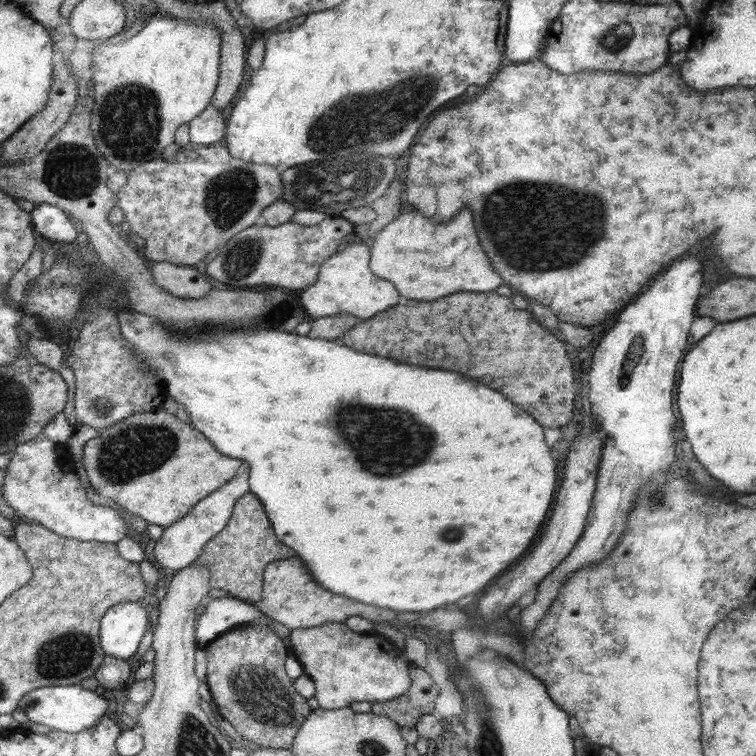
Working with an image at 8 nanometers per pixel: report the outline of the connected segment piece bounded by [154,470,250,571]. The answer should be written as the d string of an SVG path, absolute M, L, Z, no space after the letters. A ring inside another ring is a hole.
M249 471L237 474L232 481L228 481L220 489L210 493L208 497L202 499L194 508L182 517L176 524L167 526L163 530L163 535L156 541L154 555L155 562L163 568L170 570L185 569L190 566L205 550L206 543L221 533L229 524L230 517L233 516L234 505L244 494L250 493Z

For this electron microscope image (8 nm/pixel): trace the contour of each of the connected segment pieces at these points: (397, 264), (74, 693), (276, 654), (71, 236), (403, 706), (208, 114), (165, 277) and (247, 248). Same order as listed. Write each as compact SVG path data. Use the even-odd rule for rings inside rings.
M406 208L400 216L386 225L385 228L372 241L374 245L373 260L370 268L378 278L386 279L393 283L405 300L437 301L442 297L448 297L454 292L490 292L502 286L502 278L492 270L490 258L484 254L478 234L474 228L474 218L470 210L462 210L462 214L454 216L450 226L436 226L426 216L422 216L418 210Z
M82 685L44 686L25 694L17 710L26 713L32 722L47 726L51 731L76 734L97 725L106 716L108 700L92 690L84 689Z
M244 626L223 634L206 650L207 680L206 687L213 696L213 701L219 709L216 713L222 715L240 732L240 736L260 744L262 748L290 749L298 729L305 725L306 718L312 713L308 699L296 689L296 682L285 670L286 648L284 642L276 636L276 632L268 626Z
M48 203L36 204L33 214L34 231L53 243L72 243L79 237L74 223L70 222L68 214L58 206Z
M424 667L411 668L413 684L409 692L392 701L373 703L371 713L385 715L400 727L415 728L422 716L434 711L438 685L424 670Z
M210 104L198 117L194 118L190 123L191 143L208 145L222 141L226 127L222 113Z
M152 261L148 264L154 282L174 296L197 299L212 290L212 284L194 267L171 262Z
M327 216L320 223L304 226L293 221L271 227L263 223L242 230L219 248L218 255L206 265L206 274L234 288L279 286L304 290L321 276L321 266L343 246L347 235L355 232L353 223L341 216Z

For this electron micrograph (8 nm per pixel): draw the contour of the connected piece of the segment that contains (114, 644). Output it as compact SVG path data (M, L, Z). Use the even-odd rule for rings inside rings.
M121 603L109 610L101 622L101 646L105 655L130 660L146 634L148 612L142 604Z

